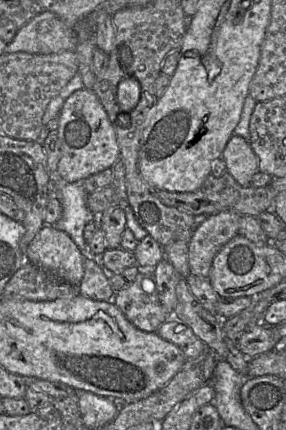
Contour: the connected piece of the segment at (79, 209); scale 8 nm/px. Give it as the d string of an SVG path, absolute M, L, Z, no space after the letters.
M62 182L58 186L58 198L61 201L63 212L61 219L52 226L66 232L78 246L85 259L92 253L84 239L84 228L87 223L98 220L99 216L91 212L87 206L89 194L82 182Z

